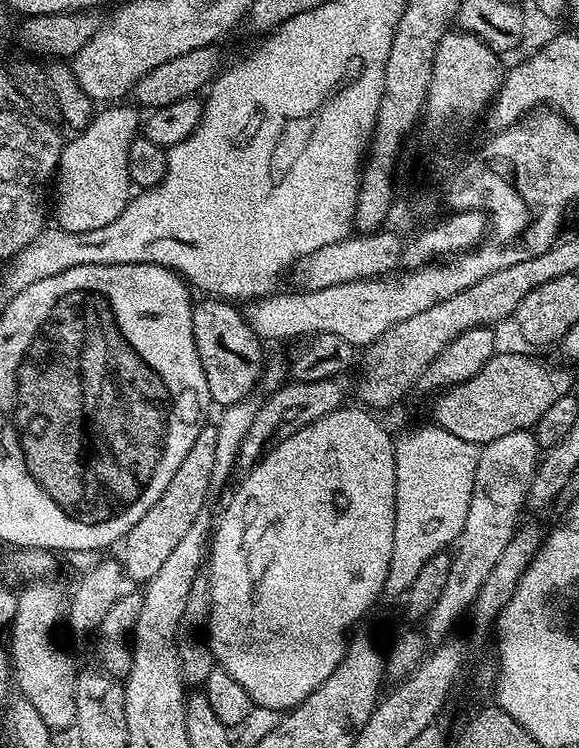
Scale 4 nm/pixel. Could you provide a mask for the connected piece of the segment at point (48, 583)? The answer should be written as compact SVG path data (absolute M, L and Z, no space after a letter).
M52 578L33 579L16 598L16 613L10 625L10 655L14 671L14 684L19 695L27 698L38 710L46 726L71 729L76 722L74 690L78 667L66 649L56 641L56 623L61 623L66 608L66 592Z

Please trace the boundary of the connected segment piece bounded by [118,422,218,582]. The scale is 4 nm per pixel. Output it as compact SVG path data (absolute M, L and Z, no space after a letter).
M205 423L204 428L198 430L198 438L194 438L194 443L186 453L186 459L178 465L174 478L170 478L166 490L162 490L162 498L158 498L158 502L154 502L154 506L150 506L150 510L146 510L146 514L142 514L142 518L138 518L138 522L134 522L131 530L124 535L119 545L121 548L118 559L129 581L146 582L154 578L164 559L178 547L178 542L186 535L186 530L190 530L194 518L198 518L200 511L205 509L204 499L207 498L208 492L210 493L212 485L217 439L218 430L215 423Z

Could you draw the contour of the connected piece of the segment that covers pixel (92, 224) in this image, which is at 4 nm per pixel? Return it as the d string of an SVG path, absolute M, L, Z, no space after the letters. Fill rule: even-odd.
M116 102L93 115L92 121L80 131L72 141L65 143L60 149L60 166L54 180L54 216L55 223L66 232L85 232L98 230L98 226L107 226L114 222L122 210L126 210L134 185L127 172L127 151L130 144L138 136L142 128L142 116L135 107L127 108L127 103Z

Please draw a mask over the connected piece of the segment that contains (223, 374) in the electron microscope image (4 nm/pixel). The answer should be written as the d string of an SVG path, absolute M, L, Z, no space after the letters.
M219 298L197 299L192 306L192 329L212 404L227 406L247 401L251 397L248 395L261 383L266 364L265 345L250 330L243 311L235 303Z

